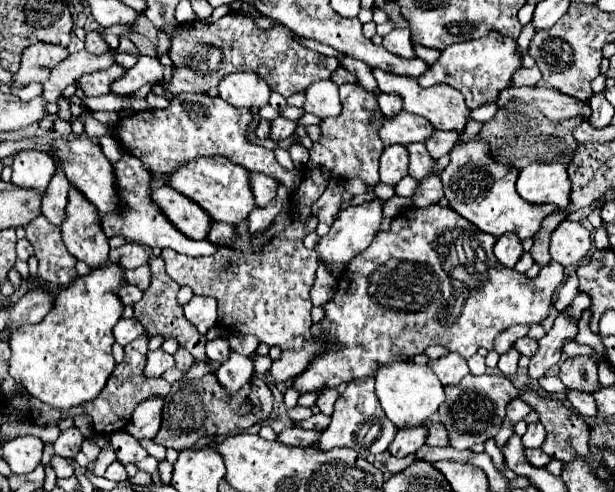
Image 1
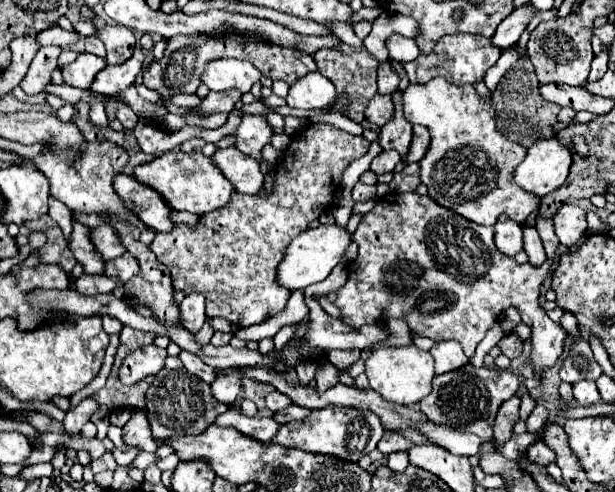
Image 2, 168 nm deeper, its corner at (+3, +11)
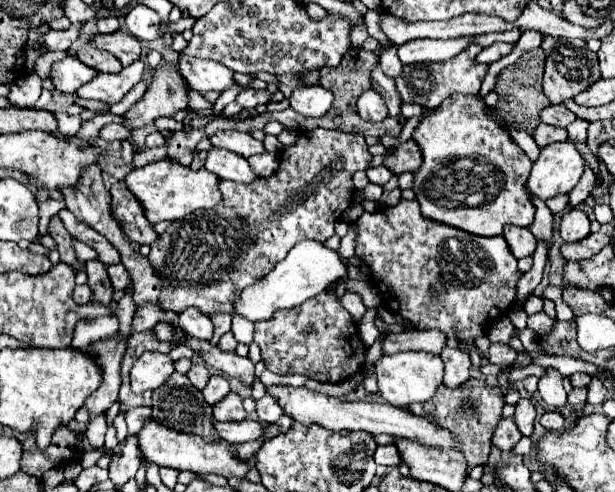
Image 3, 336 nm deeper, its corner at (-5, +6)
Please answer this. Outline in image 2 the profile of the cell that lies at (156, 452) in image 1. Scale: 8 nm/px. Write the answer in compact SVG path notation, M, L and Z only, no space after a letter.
M228 410L224 414L220 414L216 418L216 424L218 426L232 426L236 428L238 432L246 434L246 436L252 436L252 438L258 438L262 442L270 442L276 434L278 428L282 428L282 424L278 424L274 418L270 416L256 416L256 418L248 418L236 410Z

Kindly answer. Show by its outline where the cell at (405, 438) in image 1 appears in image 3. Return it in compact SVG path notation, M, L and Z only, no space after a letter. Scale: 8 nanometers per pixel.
M380 445L376 449L374 459L376 459L378 465L390 465L390 467L396 467L400 463L400 455L396 453L394 445Z

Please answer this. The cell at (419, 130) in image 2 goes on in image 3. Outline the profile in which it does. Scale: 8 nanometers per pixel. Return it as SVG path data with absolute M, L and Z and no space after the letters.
M410 139L390 149L388 157L384 159L384 165L392 173L404 173L404 171L416 171L420 167L420 161L422 161L420 149L416 149L416 143Z

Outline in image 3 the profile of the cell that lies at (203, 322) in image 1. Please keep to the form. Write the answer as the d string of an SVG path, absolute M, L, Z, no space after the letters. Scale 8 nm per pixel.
M186 309L184 313L178 315L178 321L176 325L180 329L184 329L188 335L192 337L198 337L198 339L212 339L212 321L208 315L204 313L198 313L198 309Z

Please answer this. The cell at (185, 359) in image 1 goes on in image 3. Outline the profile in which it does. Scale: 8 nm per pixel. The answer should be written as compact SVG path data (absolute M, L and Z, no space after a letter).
M212 375L210 381L208 381L208 385L202 389L202 395L204 395L206 403L212 405L212 407L214 407L216 403L220 403L228 393L230 393L228 381L226 381L224 377L220 377L220 375Z

